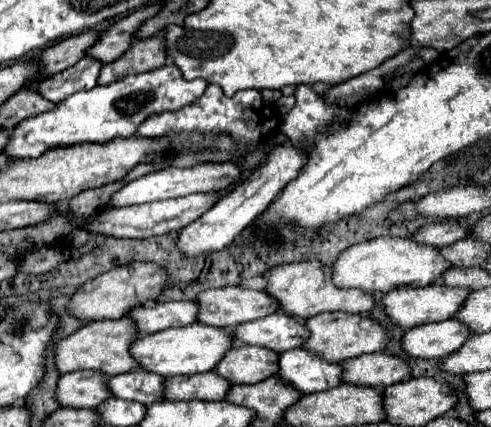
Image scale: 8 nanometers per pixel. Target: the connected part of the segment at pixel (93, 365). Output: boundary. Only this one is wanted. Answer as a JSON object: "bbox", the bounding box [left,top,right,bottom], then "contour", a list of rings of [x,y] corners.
{"bbox":[54,316,136,376],"contour":[[[124,316],[120,320],[102,320],[102,322],[90,322],[76,330],[70,336],[60,338],[54,346],[54,364],[60,374],[74,372],[74,370],[96,370],[104,372],[104,376],[116,376],[122,372],[130,372],[136,368],[136,362],[128,354],[128,346],[136,338],[134,324]]]}

